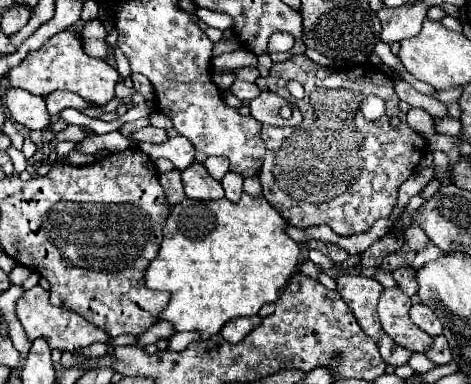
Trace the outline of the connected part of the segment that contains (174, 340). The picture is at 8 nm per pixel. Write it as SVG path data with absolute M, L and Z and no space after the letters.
M182 331L182 333L174 333L168 339L168 351L184 351L190 343L200 339L200 331Z

